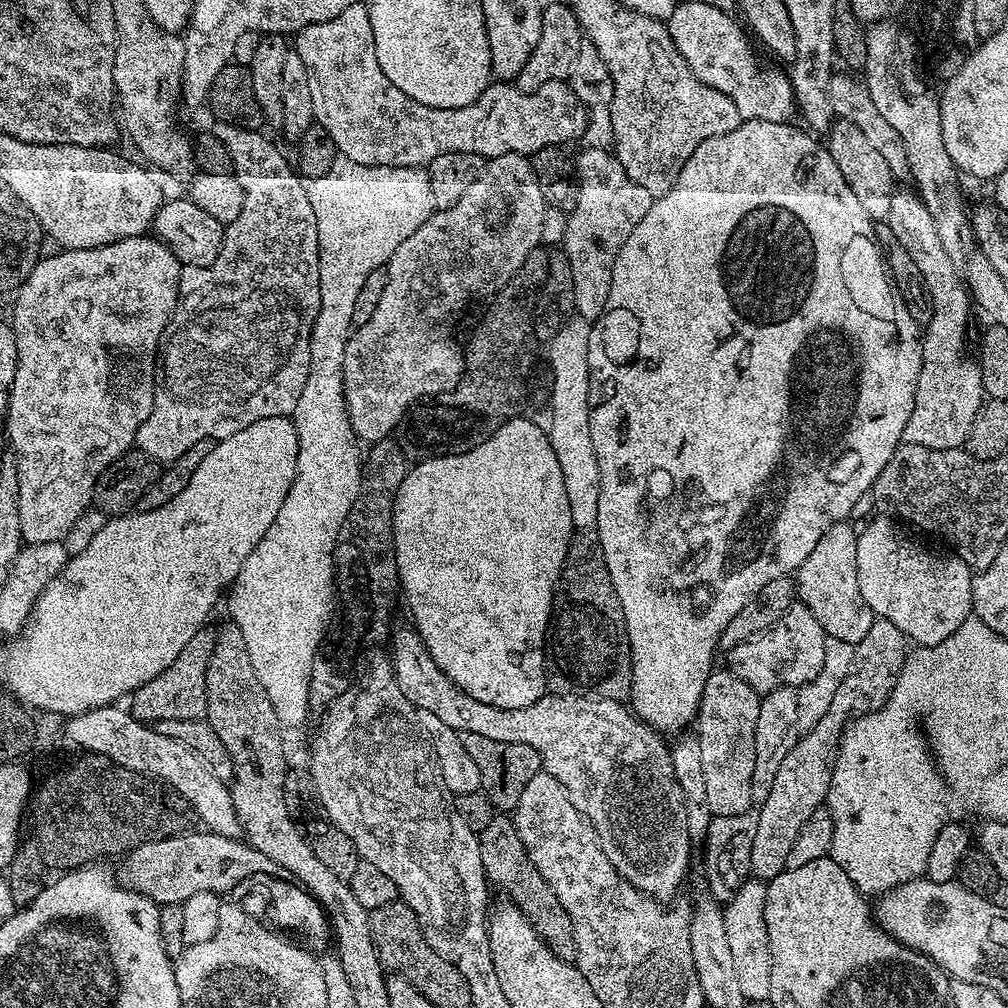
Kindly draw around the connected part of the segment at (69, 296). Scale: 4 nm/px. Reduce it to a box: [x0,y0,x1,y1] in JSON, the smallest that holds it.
[6,234,182,545]

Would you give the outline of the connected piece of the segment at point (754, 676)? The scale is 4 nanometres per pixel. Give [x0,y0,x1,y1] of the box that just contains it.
[726,602,828,694]

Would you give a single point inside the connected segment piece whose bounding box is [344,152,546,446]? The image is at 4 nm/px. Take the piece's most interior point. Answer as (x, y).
(407, 352)

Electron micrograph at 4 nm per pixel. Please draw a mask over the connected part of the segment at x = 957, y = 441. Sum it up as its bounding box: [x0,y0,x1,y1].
[886,191,985,450]

